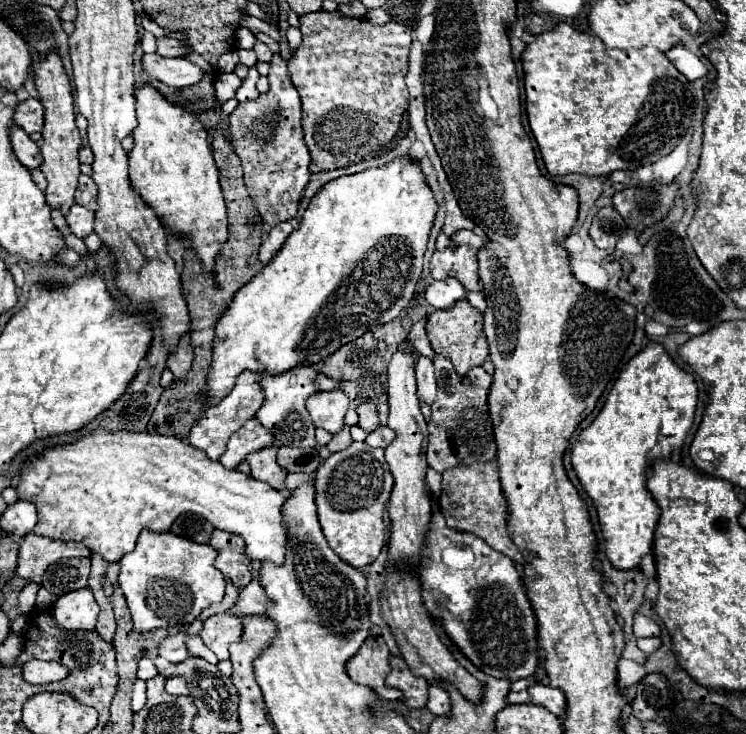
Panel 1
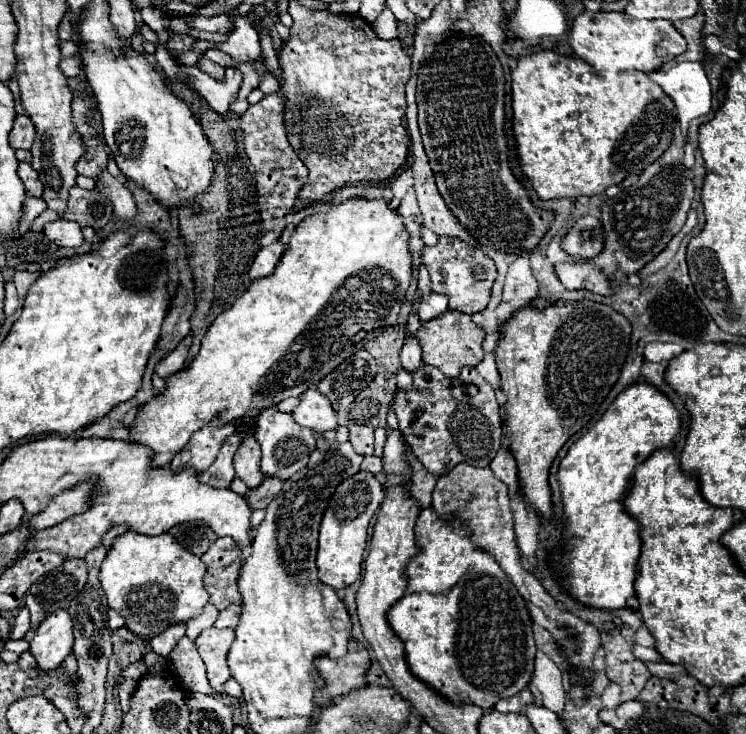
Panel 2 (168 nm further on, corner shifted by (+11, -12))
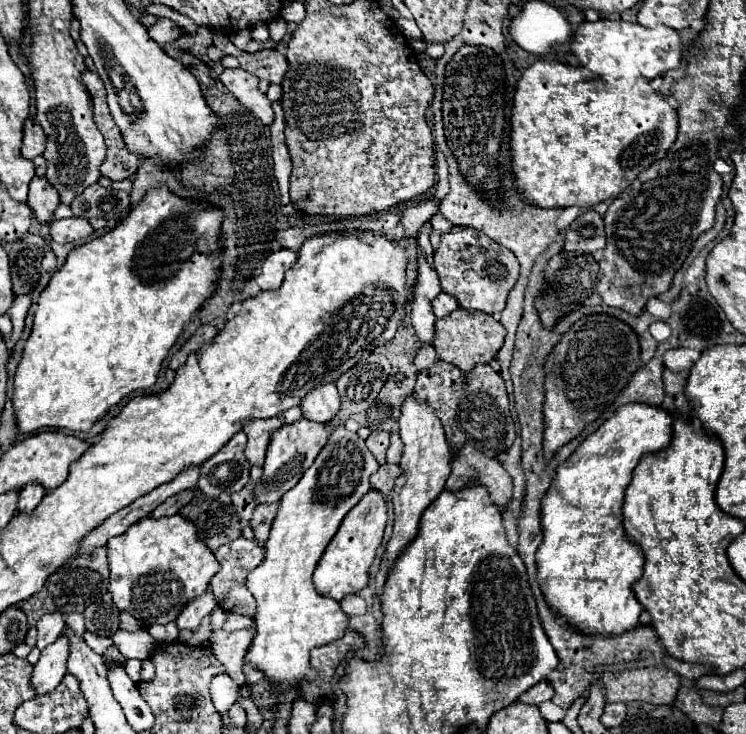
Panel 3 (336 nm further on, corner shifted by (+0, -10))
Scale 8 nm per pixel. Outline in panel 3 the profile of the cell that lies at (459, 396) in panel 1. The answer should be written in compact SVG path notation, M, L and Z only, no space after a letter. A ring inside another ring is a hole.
M437 360L431 368L417 374L413 394L419 402L433 408L439 420L443 420L445 438L453 454L465 444L473 444L485 456L497 458L501 452L509 450L515 440L515 424L509 410L505 382L489 364L479 364L469 372L461 372L457 366Z

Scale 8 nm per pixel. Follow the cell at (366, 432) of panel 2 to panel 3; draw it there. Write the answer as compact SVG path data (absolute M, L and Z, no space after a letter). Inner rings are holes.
M371 430L369 438L365 440L369 452L377 458L379 464L385 464L385 450L389 446L389 432L385 430Z

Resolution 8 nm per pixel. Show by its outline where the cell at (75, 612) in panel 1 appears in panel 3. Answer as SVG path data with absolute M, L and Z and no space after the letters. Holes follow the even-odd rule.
M59 634L53 644L41 650L41 658L33 668L31 684L37 688L37 694L47 694L63 680L67 672L69 658L69 640L65 634Z

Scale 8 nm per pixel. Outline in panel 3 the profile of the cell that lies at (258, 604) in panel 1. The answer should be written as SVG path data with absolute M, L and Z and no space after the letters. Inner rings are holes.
M229 614L229 618L227 618L227 622L225 622L225 626L223 626L223 630L227 630L227 632L233 632L233 630L239 630L239 628L253 628L253 618L249 618L249 616L239 616L239 614Z

